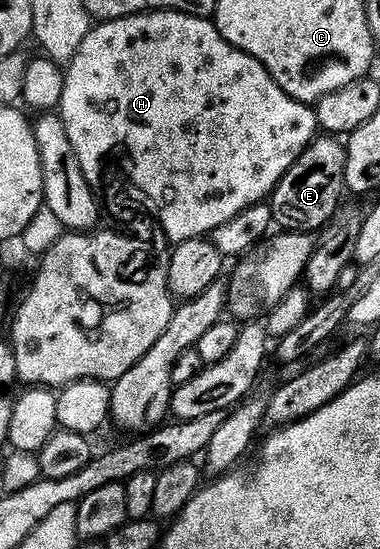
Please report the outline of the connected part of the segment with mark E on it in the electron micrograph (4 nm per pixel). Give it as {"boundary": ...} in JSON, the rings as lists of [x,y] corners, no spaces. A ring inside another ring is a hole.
{"boundary":[[[315,135],[309,146],[300,154],[300,158],[296,158],[296,162],[282,175],[278,185],[270,193],[268,203],[270,206],[271,221],[279,229],[288,232],[308,232],[314,234],[325,227],[329,220],[333,218],[334,212],[337,211],[340,201],[343,199],[341,196],[344,196],[342,174],[344,172],[345,161],[346,146],[337,135]]]}

